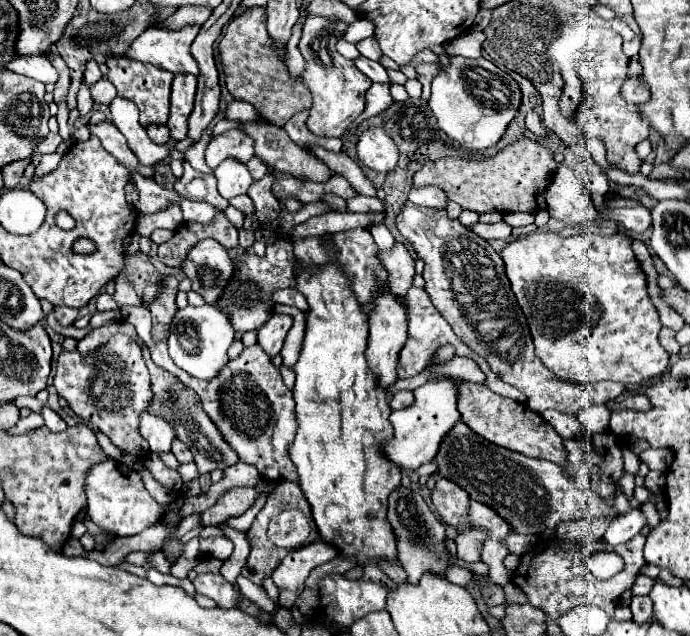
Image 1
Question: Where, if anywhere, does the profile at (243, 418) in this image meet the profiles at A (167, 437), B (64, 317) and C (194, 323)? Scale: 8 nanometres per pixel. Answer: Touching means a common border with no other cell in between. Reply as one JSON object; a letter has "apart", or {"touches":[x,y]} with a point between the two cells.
{"A":"apart","B":"apart","C":{"touches":[187,371]}}

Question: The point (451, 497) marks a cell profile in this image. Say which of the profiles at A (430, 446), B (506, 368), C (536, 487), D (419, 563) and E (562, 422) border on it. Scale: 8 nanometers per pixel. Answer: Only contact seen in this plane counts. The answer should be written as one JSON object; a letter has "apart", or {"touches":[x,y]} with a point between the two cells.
{"A":"apart","B":"apart","C":{"touches":[459,486]},"D":{"touches":[440,518]},"E":"apart"}

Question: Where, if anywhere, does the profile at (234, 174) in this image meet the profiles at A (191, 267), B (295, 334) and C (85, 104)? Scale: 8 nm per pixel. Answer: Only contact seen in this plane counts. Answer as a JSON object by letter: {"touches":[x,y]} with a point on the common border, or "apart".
{"A":"apart","B":"apart","C":"apart"}

